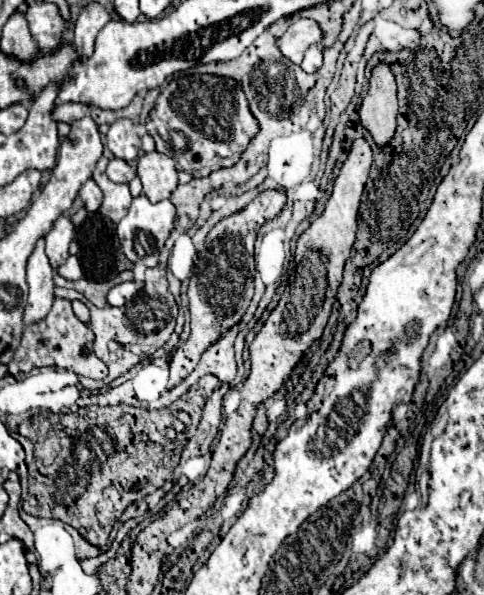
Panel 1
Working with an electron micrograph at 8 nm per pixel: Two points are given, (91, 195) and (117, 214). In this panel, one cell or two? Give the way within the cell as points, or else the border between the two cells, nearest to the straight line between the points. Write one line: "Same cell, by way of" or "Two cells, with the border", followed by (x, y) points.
Two cells, with the border (92, 178), (96, 182), (96, 185), (100, 187), (104, 194), (104, 200), (102, 206), (99, 208), (99, 212)

